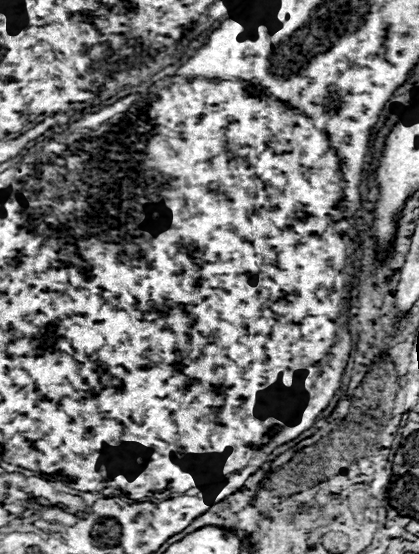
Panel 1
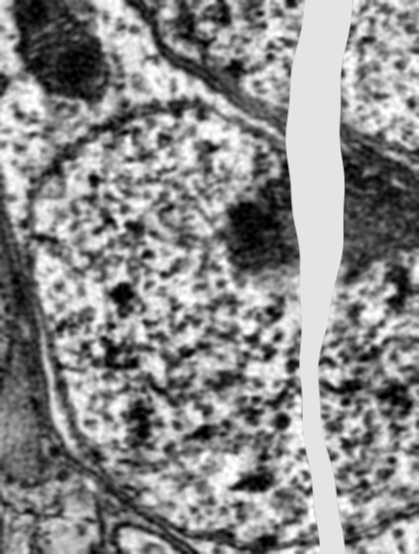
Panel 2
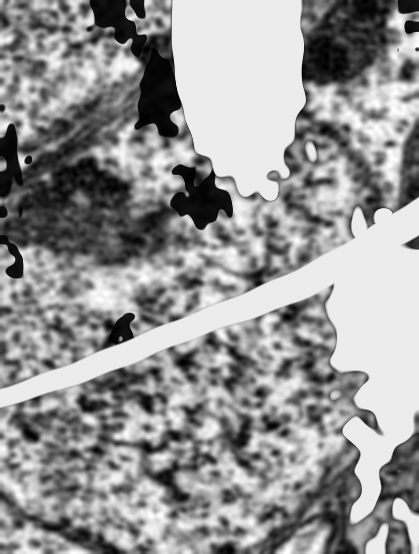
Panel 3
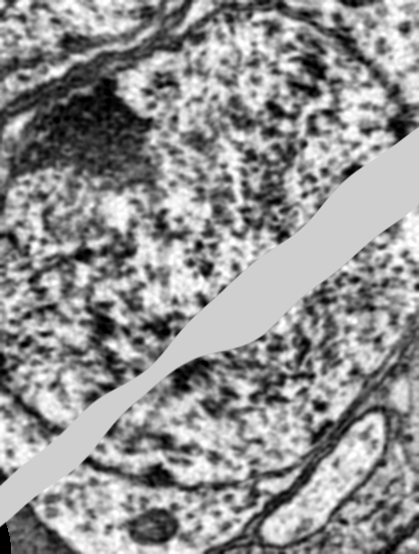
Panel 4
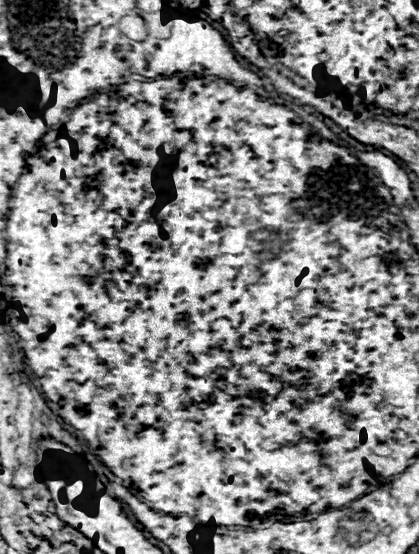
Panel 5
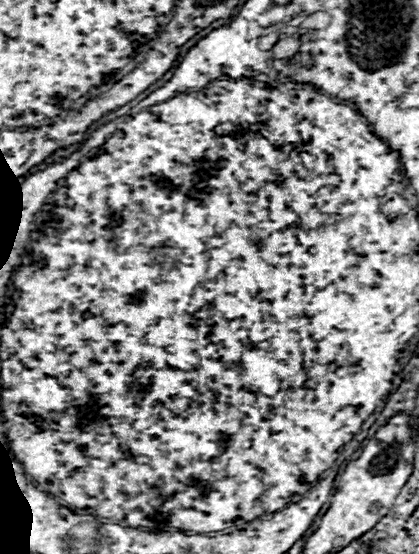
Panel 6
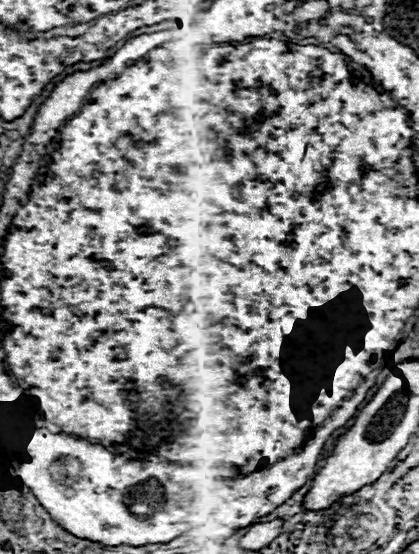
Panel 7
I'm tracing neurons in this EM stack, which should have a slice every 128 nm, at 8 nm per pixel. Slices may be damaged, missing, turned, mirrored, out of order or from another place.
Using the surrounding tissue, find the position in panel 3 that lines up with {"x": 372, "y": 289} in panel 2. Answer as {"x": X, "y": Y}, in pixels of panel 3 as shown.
{"x": 67, "y": 288}

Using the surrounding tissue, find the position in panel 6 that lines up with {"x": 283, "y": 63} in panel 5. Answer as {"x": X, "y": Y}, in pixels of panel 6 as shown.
{"x": 133, "y": 77}

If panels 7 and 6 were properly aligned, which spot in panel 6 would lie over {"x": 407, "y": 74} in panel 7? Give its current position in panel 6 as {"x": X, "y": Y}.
{"x": 386, "y": 99}

